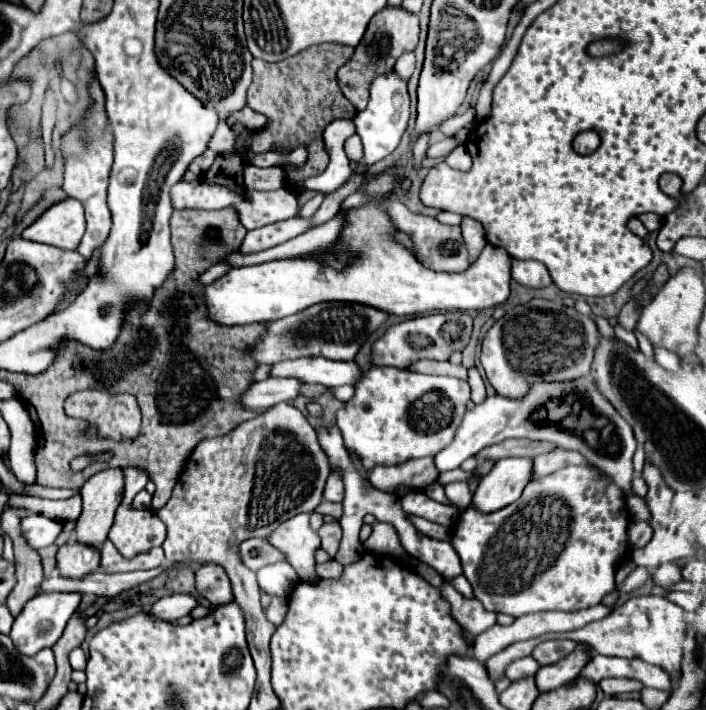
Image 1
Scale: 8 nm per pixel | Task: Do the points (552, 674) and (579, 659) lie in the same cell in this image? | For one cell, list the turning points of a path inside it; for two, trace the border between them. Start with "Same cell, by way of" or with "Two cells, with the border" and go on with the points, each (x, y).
Same cell, by way of (566, 669)

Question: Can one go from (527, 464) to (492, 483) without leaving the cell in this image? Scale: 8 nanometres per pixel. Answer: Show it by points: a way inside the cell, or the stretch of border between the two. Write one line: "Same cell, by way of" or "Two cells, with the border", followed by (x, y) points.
Same cell, by way of (509, 470)

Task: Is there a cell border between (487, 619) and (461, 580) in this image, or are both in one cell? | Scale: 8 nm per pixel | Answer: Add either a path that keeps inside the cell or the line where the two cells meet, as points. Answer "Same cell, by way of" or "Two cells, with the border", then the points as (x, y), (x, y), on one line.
Two cells, with the border (449, 582), (454, 587), (454, 589), (456, 589), (456, 591), (463, 595), (463, 597), (474, 598)

